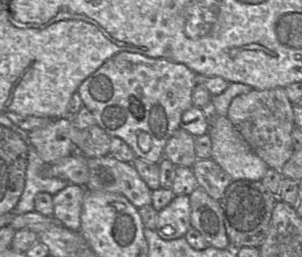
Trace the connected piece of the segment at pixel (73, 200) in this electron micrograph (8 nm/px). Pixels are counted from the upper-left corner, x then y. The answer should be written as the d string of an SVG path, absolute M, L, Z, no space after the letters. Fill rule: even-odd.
M68 184L53 196L53 217L64 227L79 232L81 227L81 211L86 188Z

